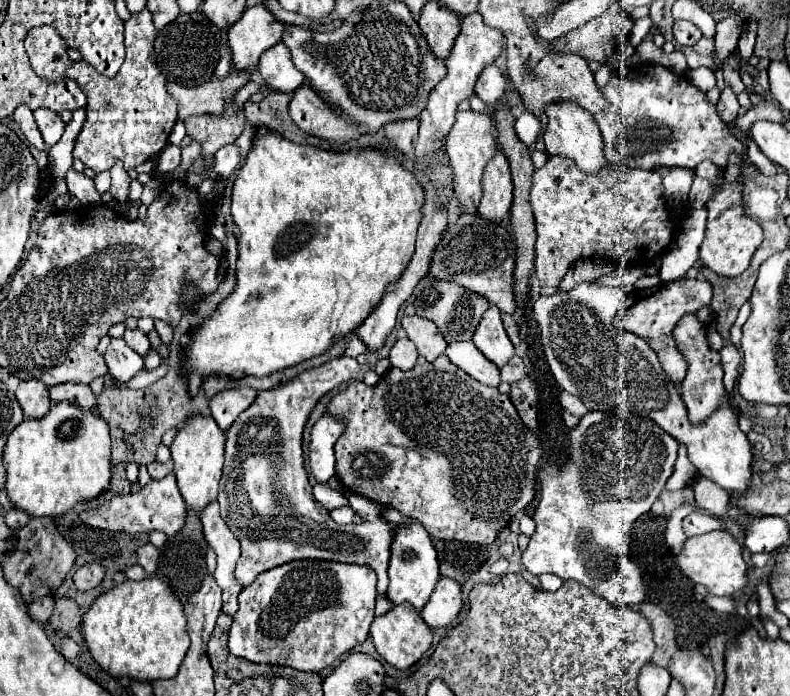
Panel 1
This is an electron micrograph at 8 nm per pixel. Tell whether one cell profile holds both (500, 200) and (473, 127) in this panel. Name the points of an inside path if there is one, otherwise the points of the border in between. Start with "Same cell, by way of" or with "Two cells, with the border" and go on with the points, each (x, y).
Two cells, with the border (478, 208), (482, 197), (482, 174), (485, 170), (485, 167), (487, 166), (487, 163), (489, 162), (489, 159), (495, 154), (497, 146)

